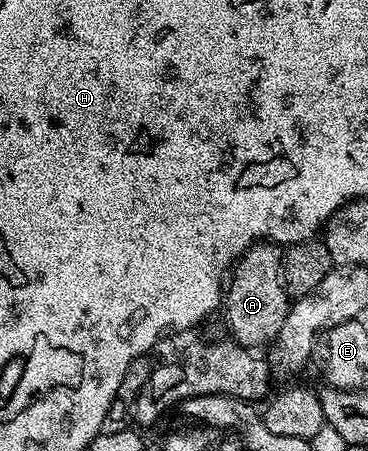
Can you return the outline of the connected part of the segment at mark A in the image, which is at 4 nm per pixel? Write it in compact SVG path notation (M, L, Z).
M259 241L250 246L232 268L224 291L224 312L229 334L242 347L262 349L258 347L273 344L284 325L284 317L288 317L292 296L282 283L283 254L279 244Z

